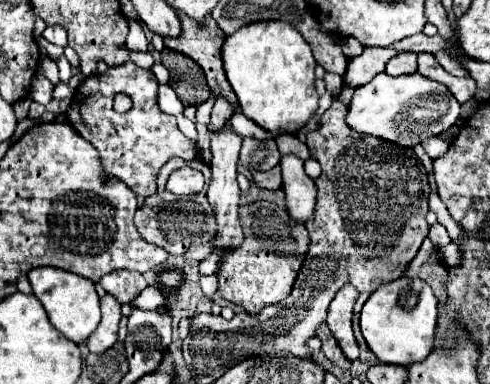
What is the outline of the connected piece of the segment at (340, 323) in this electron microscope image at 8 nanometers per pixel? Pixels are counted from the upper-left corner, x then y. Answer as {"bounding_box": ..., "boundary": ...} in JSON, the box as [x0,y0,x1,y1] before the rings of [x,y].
{"bounding_box":[326,285,360,361],"boundary":[[[344,285],[332,299],[326,319],[332,335],[336,337],[340,349],[350,361],[356,361],[360,357],[360,349],[352,333],[352,309],[356,299],[358,299],[358,291],[352,285]]]}

